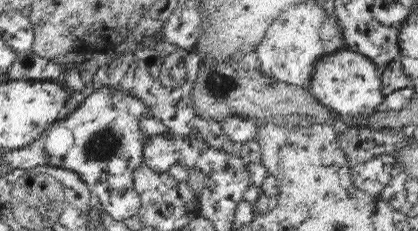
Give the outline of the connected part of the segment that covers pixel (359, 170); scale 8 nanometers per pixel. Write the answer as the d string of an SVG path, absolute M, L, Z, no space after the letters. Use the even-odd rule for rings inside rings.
M386 154L351 166L353 185L368 194L378 196L389 181L401 173L402 164Z

